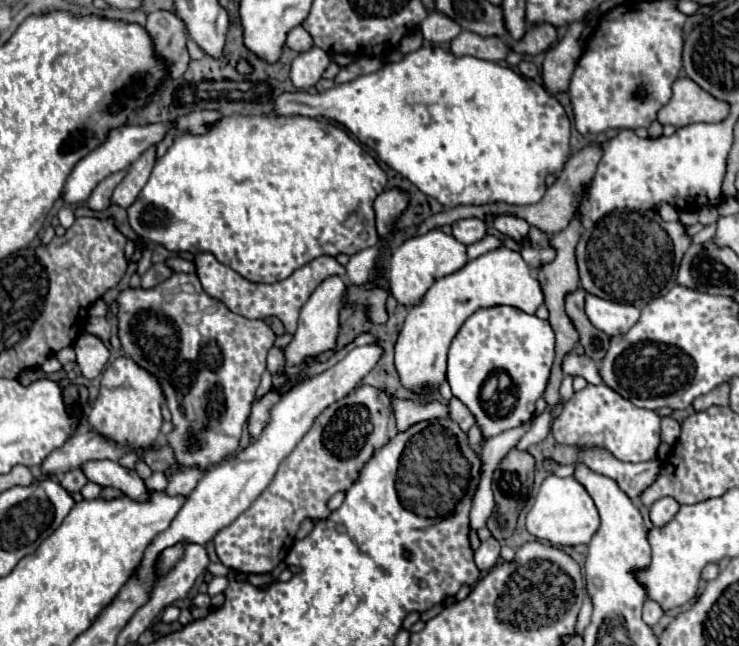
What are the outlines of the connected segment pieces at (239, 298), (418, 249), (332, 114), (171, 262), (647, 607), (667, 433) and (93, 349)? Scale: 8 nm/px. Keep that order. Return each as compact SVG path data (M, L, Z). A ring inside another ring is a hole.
M196 254L196 274L202 282L202 288L208 296L220 300L230 312L240 314L244 318L266 318L266 316L276 316L282 320L286 332L294 334L296 326L298 326L298 316L300 310L304 306L304 302L310 298L310 294L316 290L316 286L320 282L324 282L328 278L328 274L340 274L342 278L346 278L346 270L344 266L340 266L336 262L336 258L326 258L320 256L316 260L312 260L310 264L298 268L290 278L282 280L282 282L274 282L274 284L254 284L248 282L246 278L242 278L238 272L234 272L230 266L220 264L212 254Z
M430 230L424 236L416 236L412 240L404 240L398 248L392 250L388 260L388 274L390 274L390 292L392 296L404 306L418 306L430 286L456 270L460 270L468 262L466 246L458 242L454 236L444 234L442 230Z
M424 46L416 52L406 54L404 60L400 62L390 62L384 68L380 68L378 72L372 74L364 74L358 76L352 82L334 86L322 94L308 94L308 92L284 92L280 96L274 98L274 114L276 116L308 116L308 118L328 118L334 122L344 124L358 140L360 144L376 150L378 158L382 162L386 162L392 170L400 172L402 176L406 176L412 184L416 184L424 194L436 198L444 208L454 208L454 206L482 206L482 204L490 204L490 202L504 202L504 204L534 204L542 198L542 194L546 192L546 182L544 178L549 174L559 174L570 154L570 122L568 116L564 112L564 108L560 106L560 102L550 96L540 84L536 84L534 80L526 80L520 74L516 74L514 70L506 68L506 66L498 66L496 62L490 60L480 60L474 56L454 56L446 50L436 50L432 46Z
M172 256L166 260L166 266L172 268L174 272L194 272L194 264L184 260L184 258L178 258L178 256Z
M646 600L644 602L644 610L642 610L642 620L648 624L648 626L654 626L660 618L662 618L662 608L654 602L654 600Z
M662 418L662 440L666 444L674 444L680 436L680 424L674 418Z
M84 334L76 340L74 350L76 350L76 363L82 376L96 378L102 374L108 358L110 358L110 352L102 344L100 338L96 338L92 334Z

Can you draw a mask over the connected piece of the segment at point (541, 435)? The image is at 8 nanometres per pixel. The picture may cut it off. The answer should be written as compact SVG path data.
M546 408L546 410L534 420L532 428L520 438L520 442L516 444L516 448L518 448L518 450L526 450L528 446L542 442L542 440L548 436L548 432L550 432L550 418L552 418L552 408Z

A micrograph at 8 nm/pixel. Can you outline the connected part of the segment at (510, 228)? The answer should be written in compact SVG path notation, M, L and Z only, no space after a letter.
M502 214L494 220L494 228L498 232L502 232L504 236L512 238L514 242L528 242L530 240L530 226L526 220L516 218L516 216L508 216Z

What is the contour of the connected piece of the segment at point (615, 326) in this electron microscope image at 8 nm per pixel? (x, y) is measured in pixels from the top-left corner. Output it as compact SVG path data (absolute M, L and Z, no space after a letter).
M592 294L586 296L586 314L590 322L608 336L626 334L626 330L630 330L630 326L640 318L640 310L632 304L618 304L594 298Z

